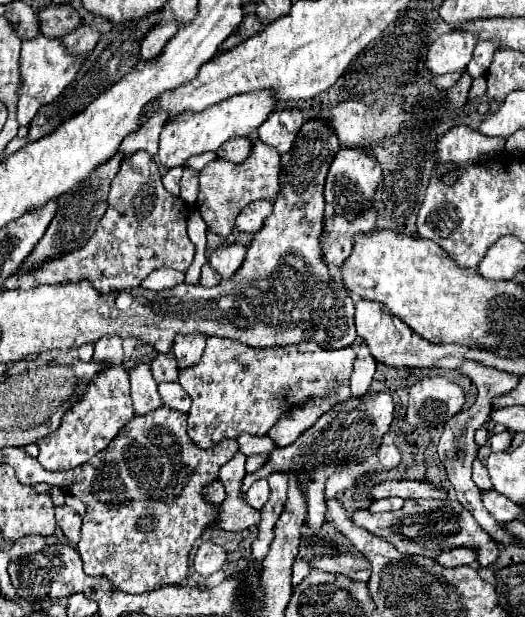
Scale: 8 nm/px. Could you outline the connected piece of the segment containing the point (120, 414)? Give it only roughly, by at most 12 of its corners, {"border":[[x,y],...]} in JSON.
{"border":[[122,365],[108,367],[40,439],[38,461],[68,471],[134,417]]}

